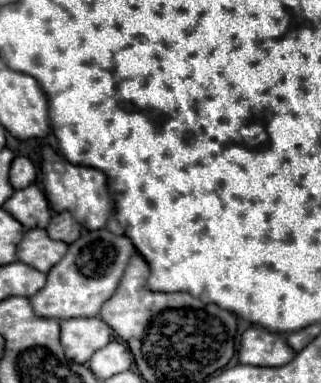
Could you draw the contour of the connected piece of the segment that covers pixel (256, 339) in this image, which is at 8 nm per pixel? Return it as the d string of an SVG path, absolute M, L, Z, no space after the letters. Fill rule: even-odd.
M251 326L243 332L239 344L239 362L251 366L285 366L295 352L279 334L271 334L259 326Z

